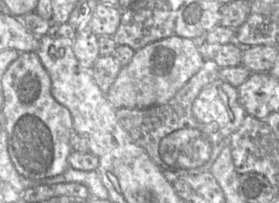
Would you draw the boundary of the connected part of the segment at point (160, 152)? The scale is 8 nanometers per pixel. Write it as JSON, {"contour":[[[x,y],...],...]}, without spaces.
{"contour":[[[206,60],[199,72],[166,104],[146,109],[116,109],[119,124],[161,169],[177,176],[209,172],[222,149],[228,144],[228,139],[198,122],[192,113],[193,102],[206,86],[218,79],[219,71],[220,67],[215,61]]]}

